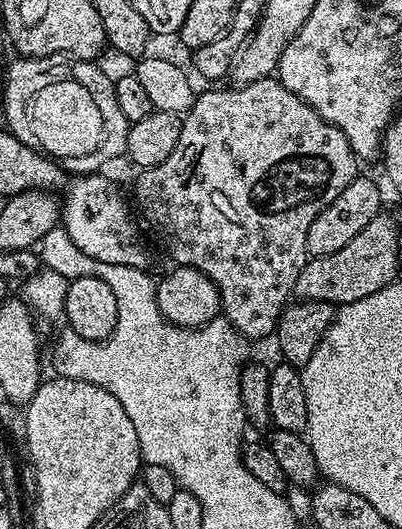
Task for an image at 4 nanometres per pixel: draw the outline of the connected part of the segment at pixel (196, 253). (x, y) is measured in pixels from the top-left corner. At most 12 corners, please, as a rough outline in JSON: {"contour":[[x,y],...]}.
{"contour":[[274,76],[200,92],[135,197],[271,337],[360,176]]}

